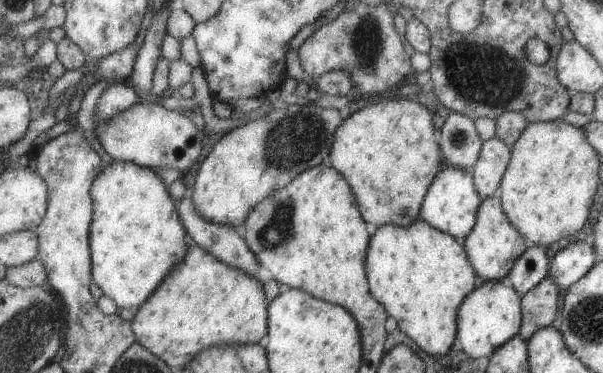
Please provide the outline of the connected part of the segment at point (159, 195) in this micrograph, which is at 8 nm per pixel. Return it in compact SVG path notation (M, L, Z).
M113 161L111 164L104 165L104 167L93 177L90 184L89 194L92 200L92 215L91 224L88 234L88 245L90 250L91 276L92 281L102 290L102 294L108 296L120 308L137 308L146 298L153 292L153 289L163 280L168 272L176 267L185 256L185 229L180 221L175 200L167 193L168 187L164 185L163 181L150 168L140 167L130 162Z

